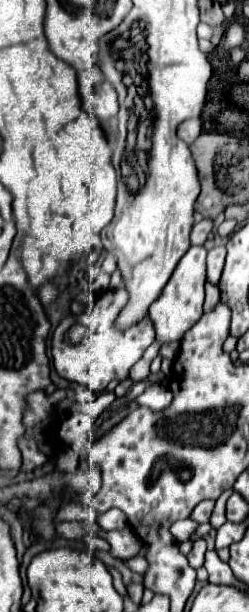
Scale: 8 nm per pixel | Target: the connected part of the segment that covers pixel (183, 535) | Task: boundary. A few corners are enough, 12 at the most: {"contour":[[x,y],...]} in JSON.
{"contour":[[180,519],[170,531],[178,541],[188,541],[198,523]]}

